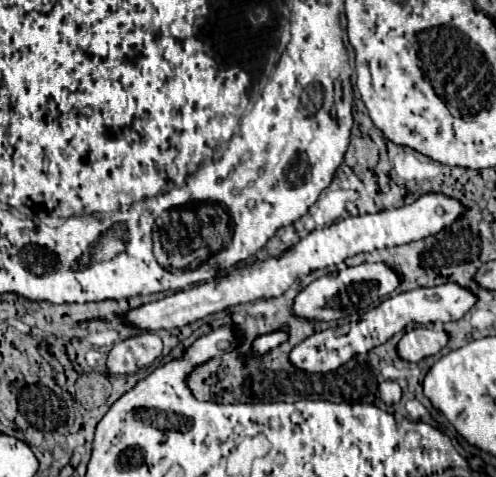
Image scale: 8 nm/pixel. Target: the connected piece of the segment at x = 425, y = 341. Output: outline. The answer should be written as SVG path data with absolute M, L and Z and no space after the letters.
M418 326L408 330L400 338L396 352L406 362L420 362L426 356L438 354L446 346L446 342L448 342L448 334L444 330Z

